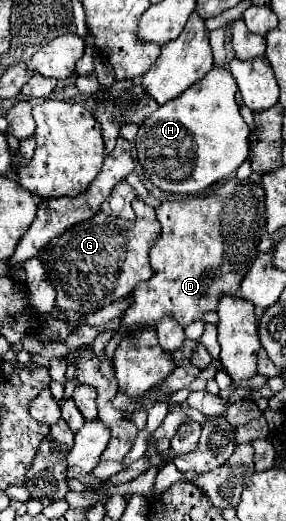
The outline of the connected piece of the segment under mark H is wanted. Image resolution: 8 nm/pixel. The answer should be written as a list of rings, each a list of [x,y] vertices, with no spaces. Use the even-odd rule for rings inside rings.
[[[213,67],[201,81],[197,81],[185,93],[181,93],[181,97],[167,101],[153,115],[145,119],[135,139],[137,159],[155,187],[179,195],[201,193],[213,183],[231,177],[237,171],[237,167],[249,157],[249,125],[239,115],[235,93],[237,93],[237,83],[233,75],[225,67],[219,69]]]

